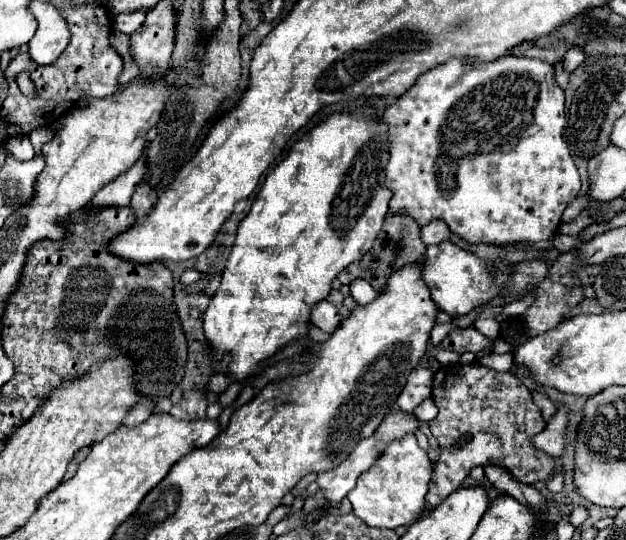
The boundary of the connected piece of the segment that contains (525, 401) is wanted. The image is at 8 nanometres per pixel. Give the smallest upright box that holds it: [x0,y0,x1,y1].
[428,364,554,510]

